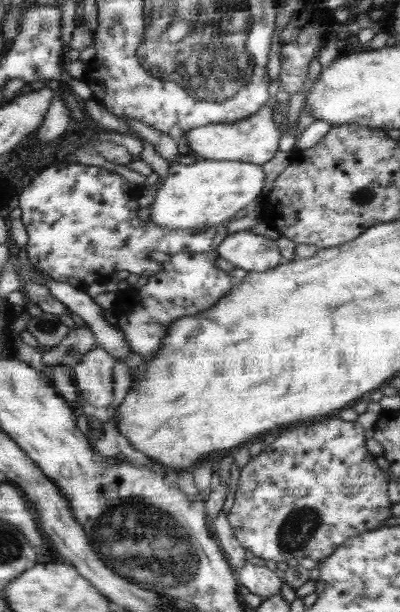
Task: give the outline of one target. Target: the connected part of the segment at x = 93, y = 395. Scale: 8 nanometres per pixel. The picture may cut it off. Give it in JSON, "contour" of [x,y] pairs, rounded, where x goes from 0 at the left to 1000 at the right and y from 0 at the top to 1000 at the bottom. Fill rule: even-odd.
{"contour":[[[228,570],[180,601],[198,647],[228,665],[270,665],[283,649],[283,600],[293,587],[250,570]]]}

